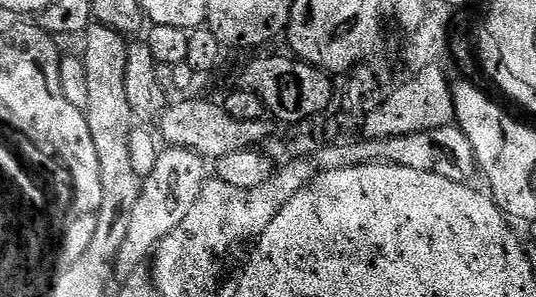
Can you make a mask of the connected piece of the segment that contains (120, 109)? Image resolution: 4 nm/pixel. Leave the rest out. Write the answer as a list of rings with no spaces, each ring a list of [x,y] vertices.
[[[93,24],[83,35],[90,108],[87,113],[91,136],[95,136],[95,148],[99,151],[99,168],[103,176],[103,191],[109,190],[109,198],[135,198],[140,200],[142,178],[131,164],[131,134],[135,119],[131,112],[131,100],[127,100],[127,66],[130,43],[126,35],[109,26]]]

